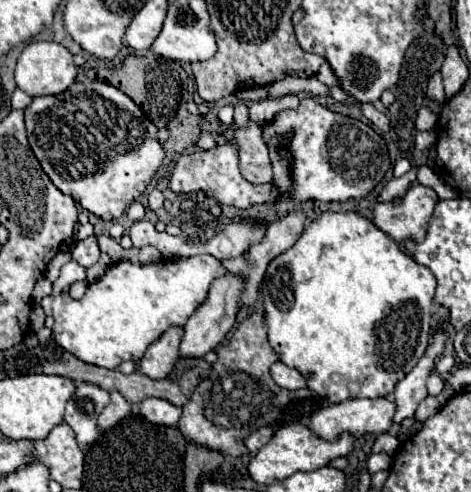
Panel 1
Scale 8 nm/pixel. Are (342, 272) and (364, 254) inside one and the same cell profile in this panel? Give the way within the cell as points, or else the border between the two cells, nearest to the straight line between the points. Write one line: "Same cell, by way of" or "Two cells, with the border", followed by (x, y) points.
Same cell, by way of (353, 255)

